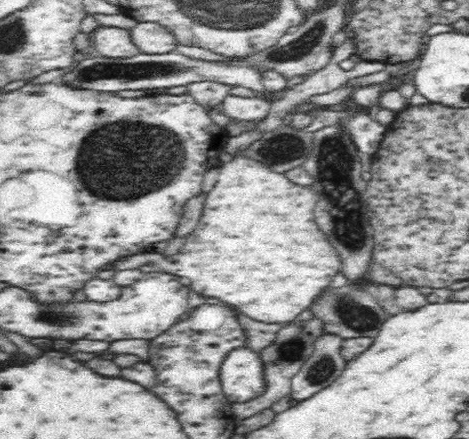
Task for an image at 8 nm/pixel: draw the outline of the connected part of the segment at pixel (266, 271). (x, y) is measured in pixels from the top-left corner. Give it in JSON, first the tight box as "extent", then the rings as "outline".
{"extent":[104,153,341,325],"outline":[[[237,153],[231,163],[223,163],[219,168],[219,180],[207,194],[203,216],[197,228],[186,237],[186,242],[178,253],[163,256],[148,250],[120,258],[104,269],[131,270],[138,269],[143,264],[153,264],[157,271],[178,276],[187,282],[194,296],[215,298],[257,322],[285,325],[293,322],[307,306],[311,306],[315,296],[325,286],[329,286],[331,278],[341,270],[337,250],[333,250],[327,236],[313,222],[315,204],[317,194],[311,188],[297,186],[283,174],[271,171],[261,162],[246,158],[244,153]]]}

